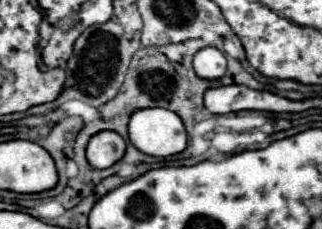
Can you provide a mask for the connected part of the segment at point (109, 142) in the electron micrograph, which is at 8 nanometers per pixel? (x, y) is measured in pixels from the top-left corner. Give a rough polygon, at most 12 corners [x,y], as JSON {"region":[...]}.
{"region":[[102,132],[90,138],[86,158],[104,170],[124,156],[120,134]]}

